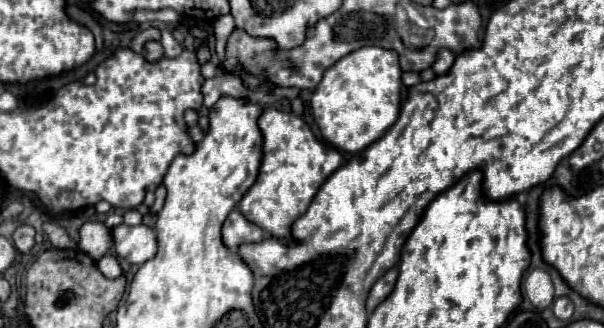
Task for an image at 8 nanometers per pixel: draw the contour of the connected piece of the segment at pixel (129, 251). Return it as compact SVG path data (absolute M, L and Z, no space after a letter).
M116 225L112 229L114 251L130 265L144 263L156 253L156 233L146 225Z

